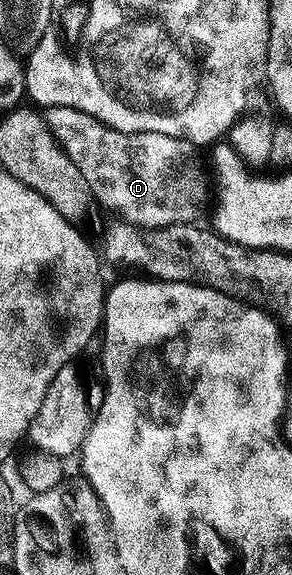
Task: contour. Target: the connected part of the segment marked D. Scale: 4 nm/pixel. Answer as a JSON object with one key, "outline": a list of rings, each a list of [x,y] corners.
{"outline":[[[49,106],[44,118],[59,148],[76,165],[88,183],[94,200],[103,210],[111,209],[115,218],[140,229],[163,229],[166,225],[189,225],[197,222],[206,201],[206,173],[198,158],[199,146],[172,135],[159,133],[125,133],[100,123],[92,115],[72,107]]]}

